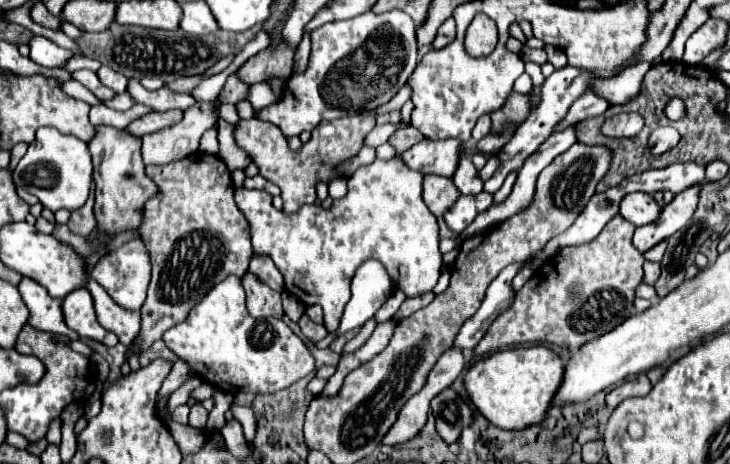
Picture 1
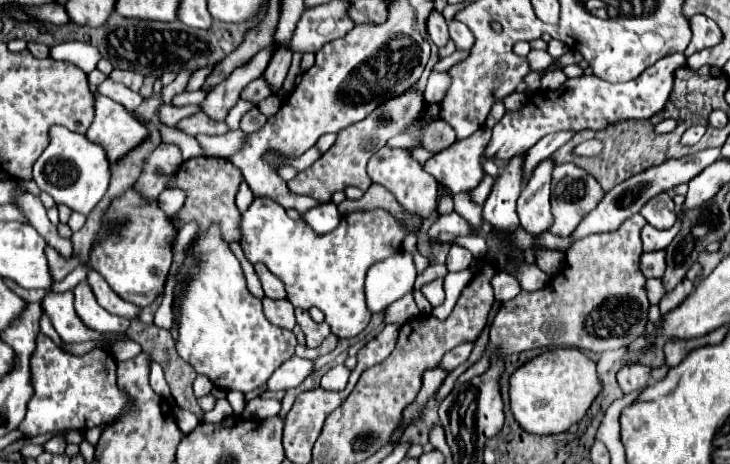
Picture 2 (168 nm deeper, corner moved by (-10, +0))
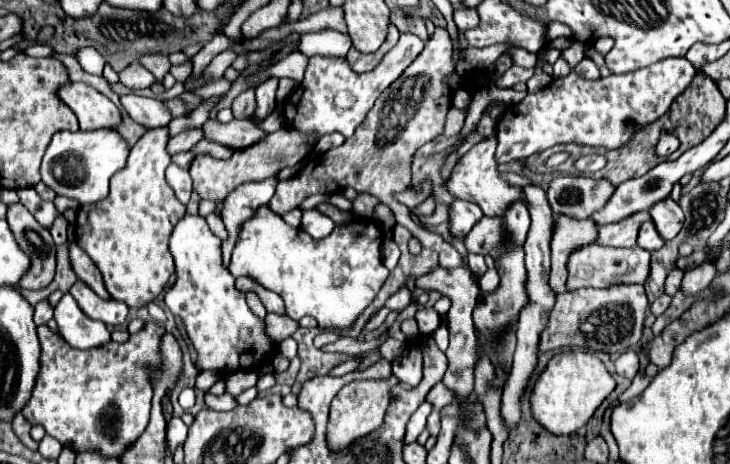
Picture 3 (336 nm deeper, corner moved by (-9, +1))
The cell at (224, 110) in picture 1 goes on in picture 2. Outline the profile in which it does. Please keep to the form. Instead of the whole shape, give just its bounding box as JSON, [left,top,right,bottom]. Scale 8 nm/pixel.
[242,108,268,134]

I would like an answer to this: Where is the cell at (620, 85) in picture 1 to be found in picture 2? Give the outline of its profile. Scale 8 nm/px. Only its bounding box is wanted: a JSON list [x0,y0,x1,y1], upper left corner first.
[486,52,686,160]

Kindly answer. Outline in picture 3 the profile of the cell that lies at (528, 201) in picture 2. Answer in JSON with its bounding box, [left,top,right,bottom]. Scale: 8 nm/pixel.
[501,185,555,427]

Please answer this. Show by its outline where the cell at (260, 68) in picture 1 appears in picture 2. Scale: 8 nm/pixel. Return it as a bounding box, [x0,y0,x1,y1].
[240,78,272,104]

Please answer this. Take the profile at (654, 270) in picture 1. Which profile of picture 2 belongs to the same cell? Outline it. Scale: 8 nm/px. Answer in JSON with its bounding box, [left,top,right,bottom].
[646,280,666,304]

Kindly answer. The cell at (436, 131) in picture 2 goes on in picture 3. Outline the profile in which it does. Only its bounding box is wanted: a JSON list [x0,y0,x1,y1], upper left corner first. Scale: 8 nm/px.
[441,107,465,137]

